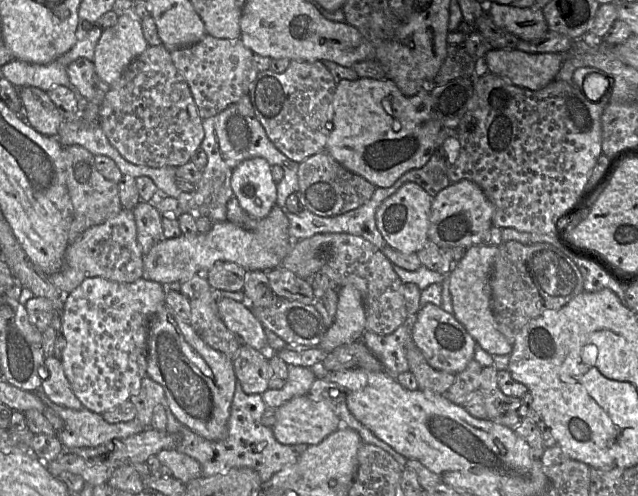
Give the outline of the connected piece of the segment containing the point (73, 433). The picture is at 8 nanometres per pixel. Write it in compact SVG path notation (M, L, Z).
M42 391L33 393L37 393L43 403L63 420L64 428L57 432L56 437L65 449L97 447L151 429L142 426L136 418L129 422L109 424L101 414L86 408L73 410L56 405Z

